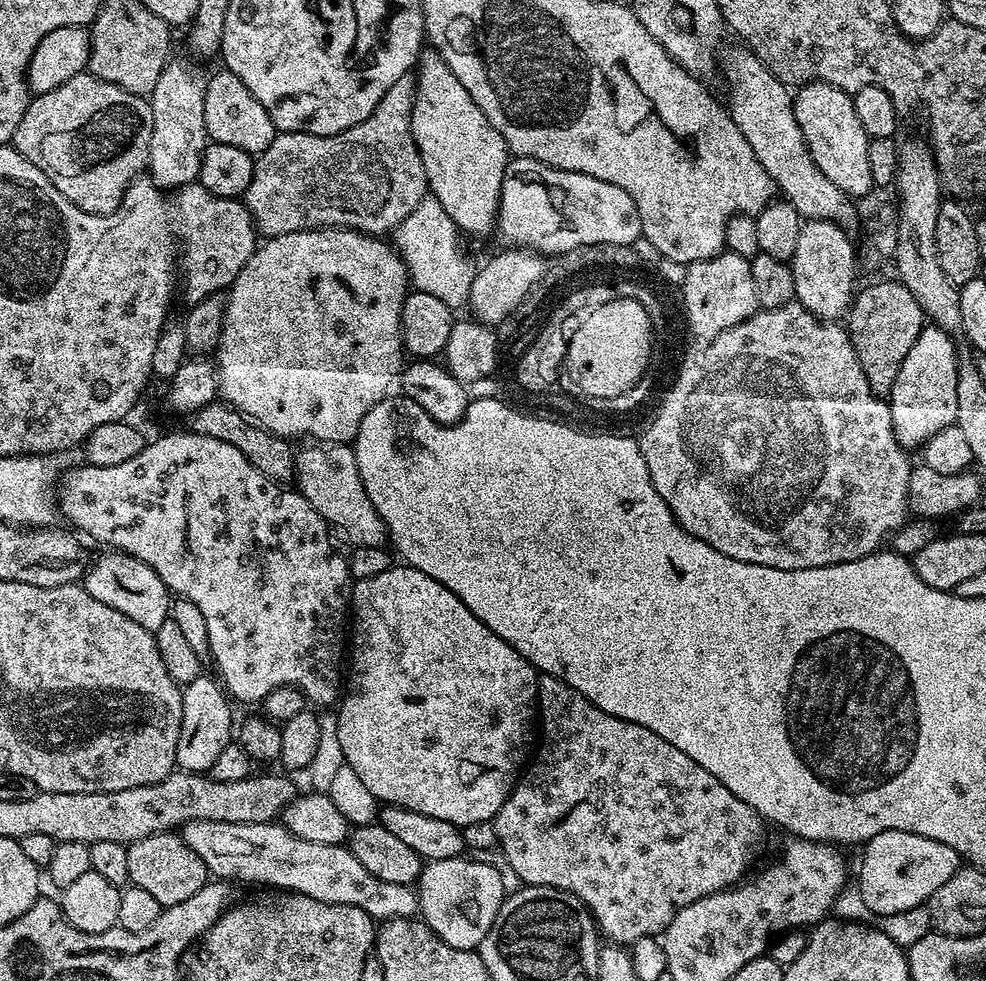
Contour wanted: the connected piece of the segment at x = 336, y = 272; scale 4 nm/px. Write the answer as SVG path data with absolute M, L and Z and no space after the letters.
M315 228L265 239L257 247L250 262L242 266L238 278L234 278L232 287L226 292L222 334L214 350L219 399L231 408L243 412L249 420L256 421L261 428L274 436L308 436L304 438L325 444L347 444L355 441L362 426L362 418L366 418L369 410L375 404L381 403L385 399L384 395L394 388L406 363L404 343L400 337L400 319L404 300L410 291L410 281L404 259L394 250L393 245L389 241L387 244L386 241L387 239L379 236L356 232L352 228Z

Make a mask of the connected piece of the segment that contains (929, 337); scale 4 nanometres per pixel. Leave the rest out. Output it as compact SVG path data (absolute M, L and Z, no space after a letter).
M925 326L918 334L918 342L914 342L914 346L910 346L910 354L906 354L906 358L902 362L902 370L898 370L898 378L894 378L894 386L887 397L888 409L894 422L894 434L898 438L900 445L906 450L913 450L912 448L919 449L927 440L934 438L934 434L938 434L938 430L942 430L956 422L956 415L958 414L958 366L956 365L956 353L958 346L952 340L953 337L949 333L943 332L942 329L935 326Z

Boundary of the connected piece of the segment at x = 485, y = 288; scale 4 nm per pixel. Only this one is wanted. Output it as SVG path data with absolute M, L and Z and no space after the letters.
M505 247L504 252L492 256L476 269L476 277L470 288L467 307L472 308L471 315L482 324L497 326L516 307L525 303L525 297L532 292L535 285L545 274L546 260L539 252L526 248Z

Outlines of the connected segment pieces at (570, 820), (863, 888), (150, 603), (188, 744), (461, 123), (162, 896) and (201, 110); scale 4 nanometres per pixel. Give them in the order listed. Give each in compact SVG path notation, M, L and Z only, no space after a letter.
M541 675L536 682L536 702L538 705L538 728L544 731L540 740L540 749L536 757L527 765L522 779L506 798L504 805L498 810L496 819L496 842L501 852L503 863L510 865L514 874L518 874L521 885L550 886L558 890L566 890L574 894L574 898L582 901L592 914L599 935L605 941L621 946L630 946L638 938L647 936L659 937L670 926L678 908L694 902L698 898L706 898L710 894L731 888L745 879L748 867L756 856L756 847L764 836L765 821L742 798L735 796L710 770L702 770L694 758L686 758L678 746L670 746L666 738L658 738L654 730L646 730L646 726L638 726L634 722L626 722L617 716L606 714L594 705L583 694L553 676Z
M893 828L870 838L862 851L858 887L862 902L866 902L876 918L902 914L902 910L914 910L927 905L934 890L943 886L962 866L959 854L950 850L950 846L934 842L934 838L922 838L918 834Z
M104 550L96 561L87 565L82 587L90 594L90 598L98 598L102 606L110 606L110 610L118 610L118 614L126 614L130 622L138 622L150 633L156 633L162 622L170 619L170 593L168 587L154 574L146 562L134 558L125 552Z
M201 674L182 688L182 726L178 730L176 747L176 768L181 772L211 773L215 760L234 740L230 697L219 679L209 676Z
M428 50L421 55L418 67L414 72L416 97L412 103L412 133L418 146L418 154L422 158L422 166L426 170L428 191L450 214L453 224L461 233L472 236L484 236L491 233L496 226L496 211L500 209L500 191L502 178L506 174L506 166L510 153L502 134L490 126L490 118L478 110L474 98L470 98L466 86L454 78L450 66L440 57L439 52Z
M175 831L159 832L150 838L142 838L127 845L130 866L130 881L135 887L147 890L153 898L158 898L161 909L178 906L186 898L194 898L204 884L209 883L210 873L202 858L186 846L183 835Z
M171 59L152 91L149 104L154 114L147 171L165 190L179 190L200 175L202 154L208 145L205 120L205 86L207 77L184 60Z

